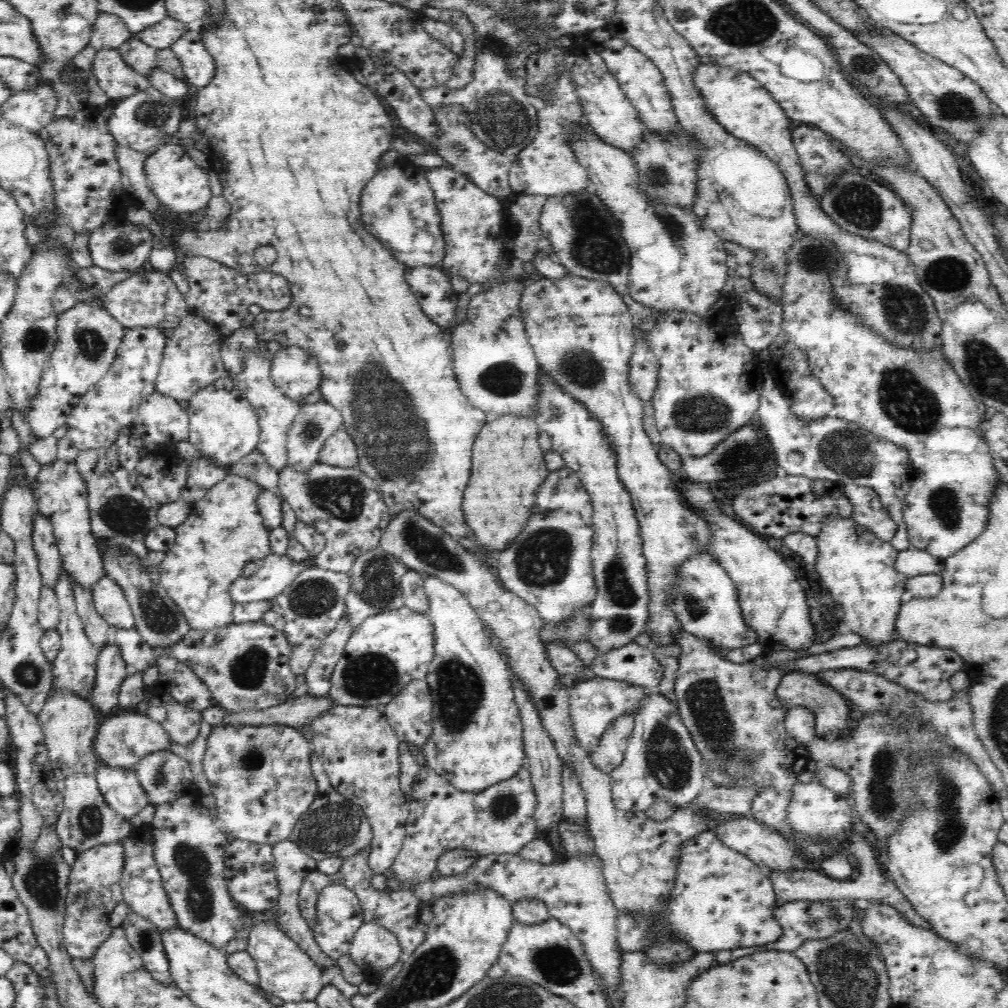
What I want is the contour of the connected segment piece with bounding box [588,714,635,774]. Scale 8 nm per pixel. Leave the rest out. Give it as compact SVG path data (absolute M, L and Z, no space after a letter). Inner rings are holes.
M635 715L618 716L616 720L603 732L600 744L596 746L594 752L588 754L588 759L598 771L610 773L622 764L624 754L630 744L630 737L635 723Z

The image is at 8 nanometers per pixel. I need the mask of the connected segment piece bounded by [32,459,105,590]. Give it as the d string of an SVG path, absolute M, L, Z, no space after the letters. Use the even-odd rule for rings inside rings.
M54 459L54 462L42 465L33 486L35 510L39 512L39 515L42 518L47 518L52 523L55 542L63 560L63 570L68 572L70 577L74 579L76 583L86 587L86 589L92 590L94 584L105 575L104 559L102 559L101 550L96 543L93 532L91 531L91 518L88 506L88 487L86 486L86 481L82 479L80 471L78 471L77 464L75 461L68 462L65 460Z

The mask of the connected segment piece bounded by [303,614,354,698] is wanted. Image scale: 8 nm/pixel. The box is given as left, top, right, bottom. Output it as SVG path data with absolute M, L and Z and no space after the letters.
M344 614L337 622L335 629L322 641L310 668L303 676L310 696L314 698L329 696L330 677L353 631L352 623Z

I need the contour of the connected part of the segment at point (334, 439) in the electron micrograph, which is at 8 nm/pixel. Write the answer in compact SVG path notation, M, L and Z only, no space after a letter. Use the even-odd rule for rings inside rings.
M344 426L324 441L319 452L319 461L344 468L358 465L356 443Z

